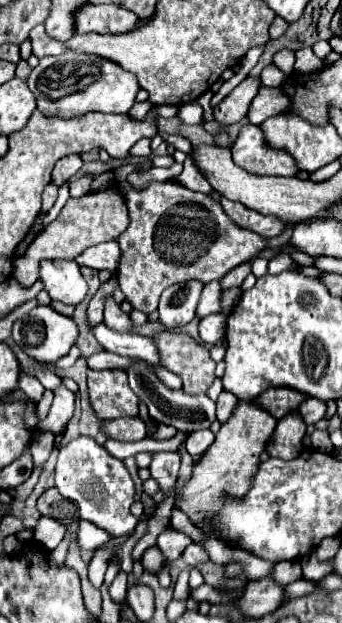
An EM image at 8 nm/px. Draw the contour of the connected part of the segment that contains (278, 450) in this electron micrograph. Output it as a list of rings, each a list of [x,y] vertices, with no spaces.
[[[291,412],[279,420],[271,442],[267,442],[269,456],[277,456],[283,460],[297,458],[303,450],[303,436],[307,432],[307,424],[299,412]]]

